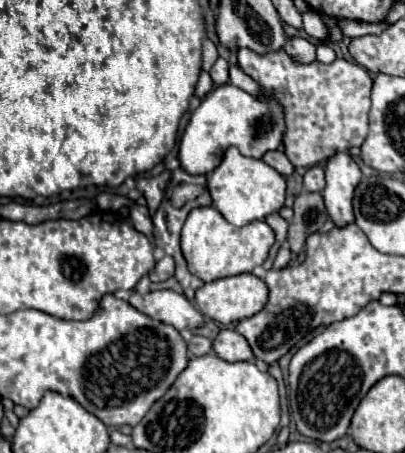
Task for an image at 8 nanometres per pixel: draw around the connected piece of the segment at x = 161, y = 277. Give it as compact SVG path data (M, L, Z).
M166 255L156 263L156 267L150 273L150 279L152 281L166 281L172 275L174 275L174 259L170 255Z

